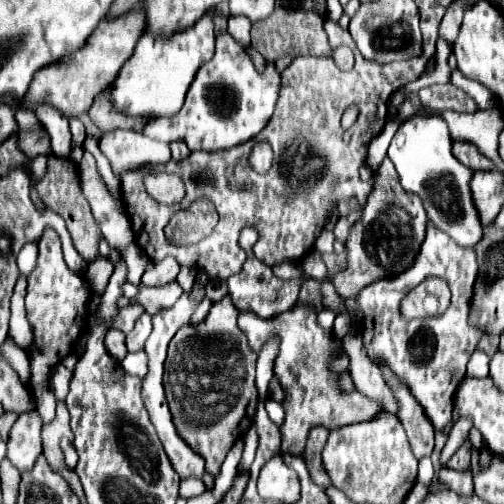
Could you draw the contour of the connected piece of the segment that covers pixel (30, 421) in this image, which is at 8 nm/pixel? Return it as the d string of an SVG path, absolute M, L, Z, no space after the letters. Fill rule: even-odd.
M35 409L21 413L15 425L11 427L7 441L7 459L19 471L31 471L35 467L37 457L43 453L41 427L43 421Z

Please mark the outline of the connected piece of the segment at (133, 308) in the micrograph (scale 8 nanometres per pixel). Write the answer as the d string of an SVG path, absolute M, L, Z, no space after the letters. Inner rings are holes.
M129 305L129 307L123 307L121 313L115 317L115 321L113 321L111 327L121 329L124 334L128 334L133 330L137 319L139 319L139 315L141 315L143 311L145 311L145 309L143 309L141 305Z

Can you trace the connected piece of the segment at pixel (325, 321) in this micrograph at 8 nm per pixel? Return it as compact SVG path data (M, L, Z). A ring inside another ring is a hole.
M323 309L317 315L317 322L323 329L331 331L336 316L337 313L335 311ZM321 317L323 317L323 319L321 319Z

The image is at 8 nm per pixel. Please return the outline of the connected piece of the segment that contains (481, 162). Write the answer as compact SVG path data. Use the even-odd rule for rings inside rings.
M453 141L453 155L467 167L475 171L493 171L495 163L489 157L483 157L475 145L465 141Z

